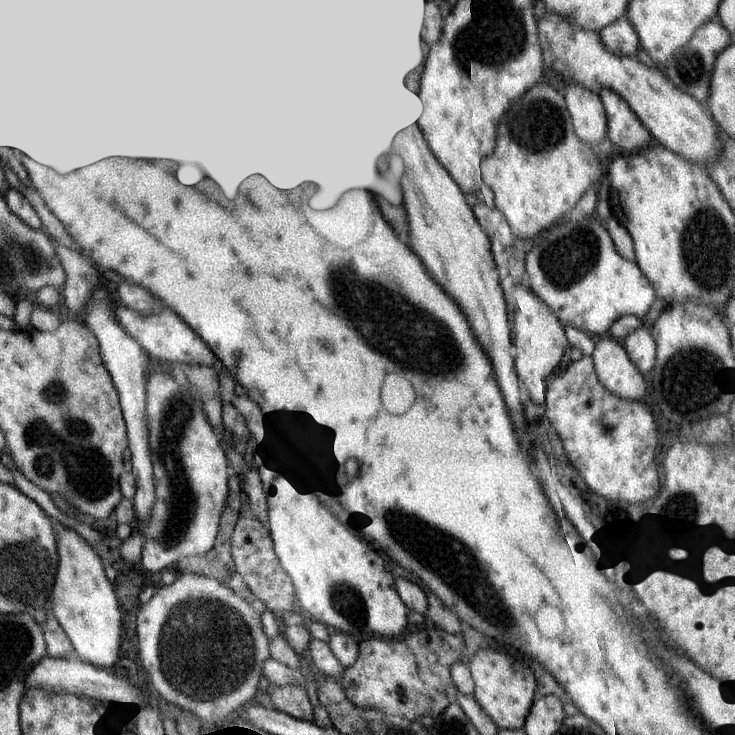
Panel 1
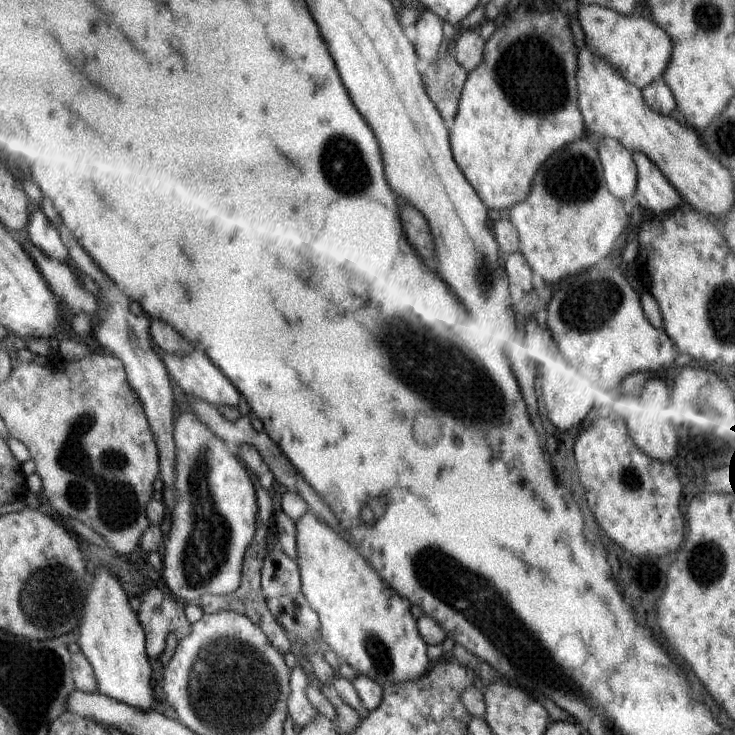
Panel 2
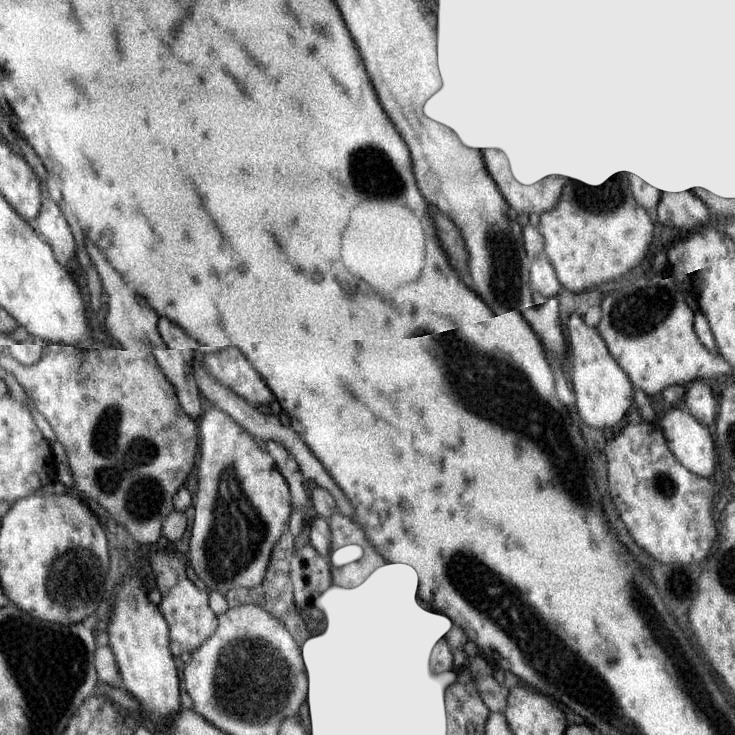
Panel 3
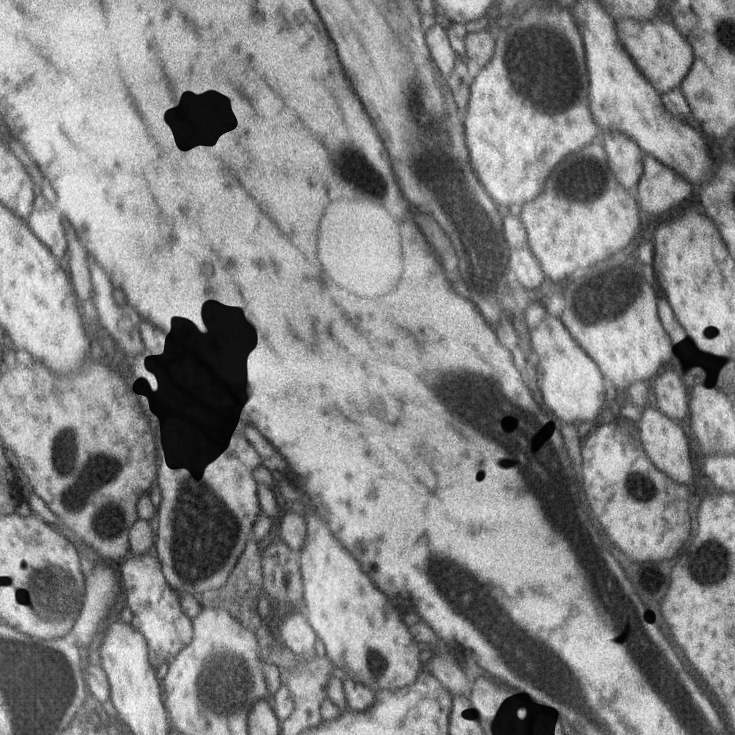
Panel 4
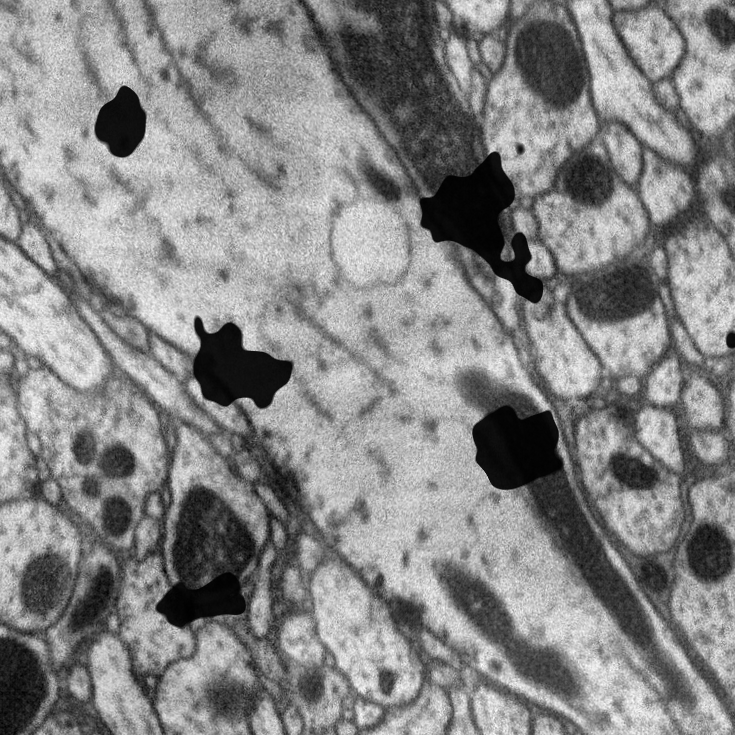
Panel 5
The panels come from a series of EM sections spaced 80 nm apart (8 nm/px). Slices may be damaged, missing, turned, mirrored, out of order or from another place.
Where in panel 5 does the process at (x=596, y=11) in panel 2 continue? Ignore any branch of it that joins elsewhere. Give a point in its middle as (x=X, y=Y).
(x=651, y=37)

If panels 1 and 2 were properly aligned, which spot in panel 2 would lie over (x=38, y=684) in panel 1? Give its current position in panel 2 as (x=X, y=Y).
(x=61, y=713)

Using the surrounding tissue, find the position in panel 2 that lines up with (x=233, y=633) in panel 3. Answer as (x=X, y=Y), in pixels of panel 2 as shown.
(x=210, y=641)

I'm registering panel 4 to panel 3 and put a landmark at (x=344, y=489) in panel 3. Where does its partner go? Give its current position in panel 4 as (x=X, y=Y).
(x=312, y=480)

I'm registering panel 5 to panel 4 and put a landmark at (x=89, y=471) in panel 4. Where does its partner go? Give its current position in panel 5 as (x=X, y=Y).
(x=106, y=462)

